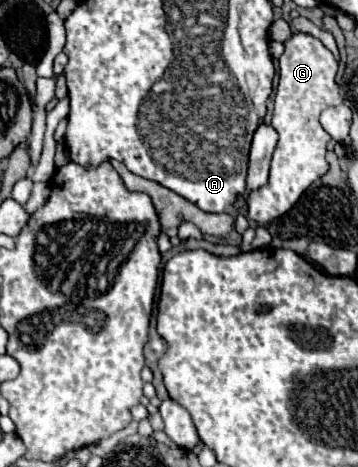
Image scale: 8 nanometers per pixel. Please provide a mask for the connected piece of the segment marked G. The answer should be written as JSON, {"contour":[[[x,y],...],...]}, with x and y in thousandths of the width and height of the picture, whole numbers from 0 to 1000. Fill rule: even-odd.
{"contour":[[[838,69],[821,73],[793,99],[799,107],[782,120],[782,176],[765,210],[760,274],[777,283],[777,313],[760,338],[754,385],[693,424],[693,467],[721,480],[749,480],[799,458],[844,411],[911,373],[916,347],[905,330],[922,287],[894,270],[888,248],[905,231],[955,223],[944,180],[933,176],[944,133],[927,111],[888,81]]]}

